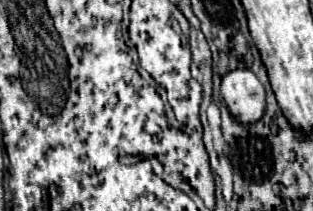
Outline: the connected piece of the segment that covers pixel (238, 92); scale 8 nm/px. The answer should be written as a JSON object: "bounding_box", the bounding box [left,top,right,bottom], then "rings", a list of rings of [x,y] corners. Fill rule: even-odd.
{"bounding_box":[220,68,266,124],"rings":[[[238,68],[234,72],[228,72],[222,78],[220,94],[230,114],[240,124],[254,124],[262,120],[266,108],[264,86],[248,68]]]}

